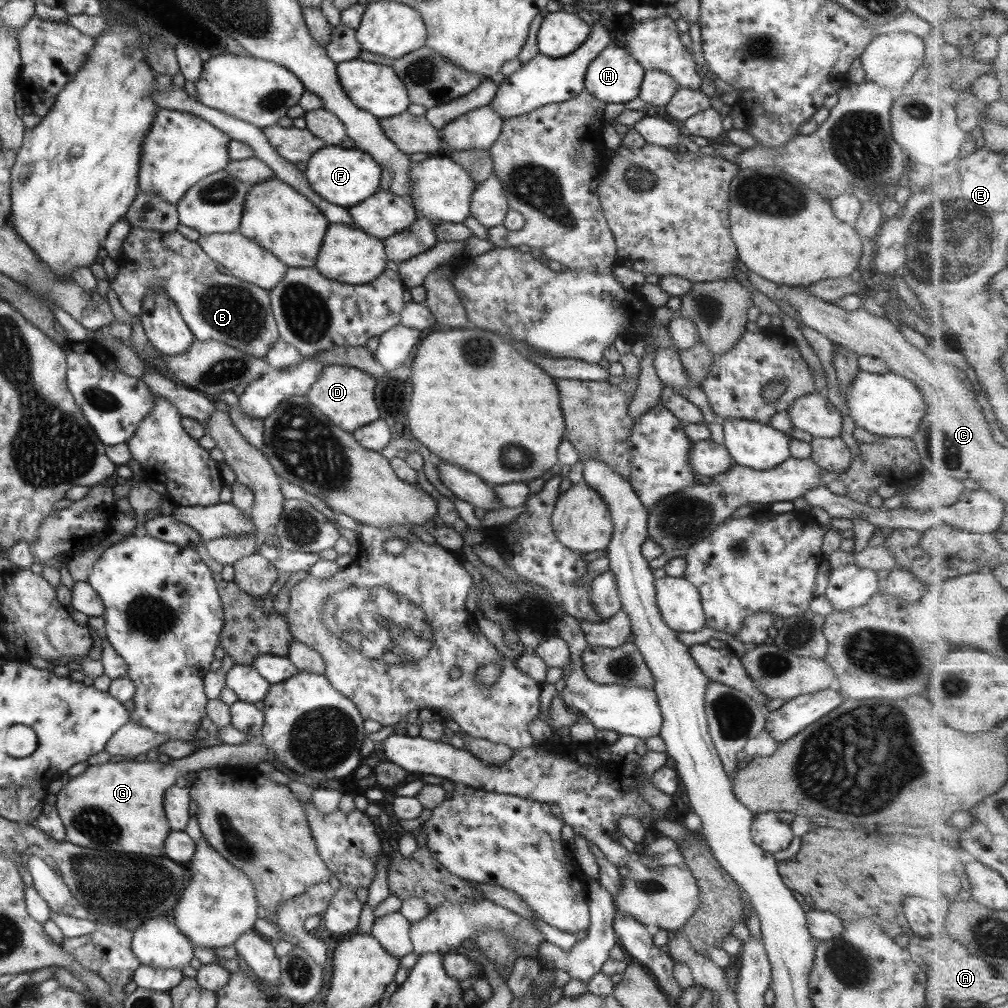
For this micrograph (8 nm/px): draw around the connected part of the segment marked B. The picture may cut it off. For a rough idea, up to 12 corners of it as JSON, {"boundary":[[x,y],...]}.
{"boundary":[[130,229],[109,288],[138,316],[159,286],[197,341],[264,358],[268,292],[176,230]]}

